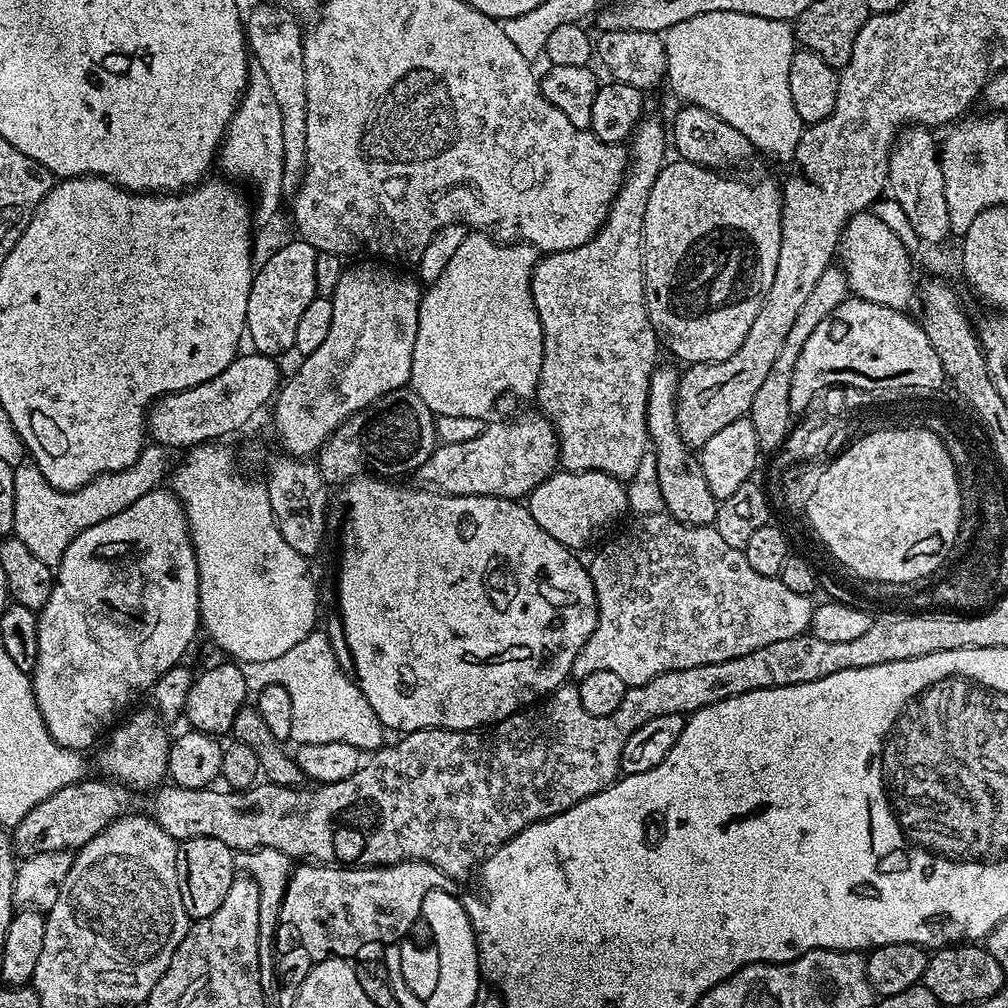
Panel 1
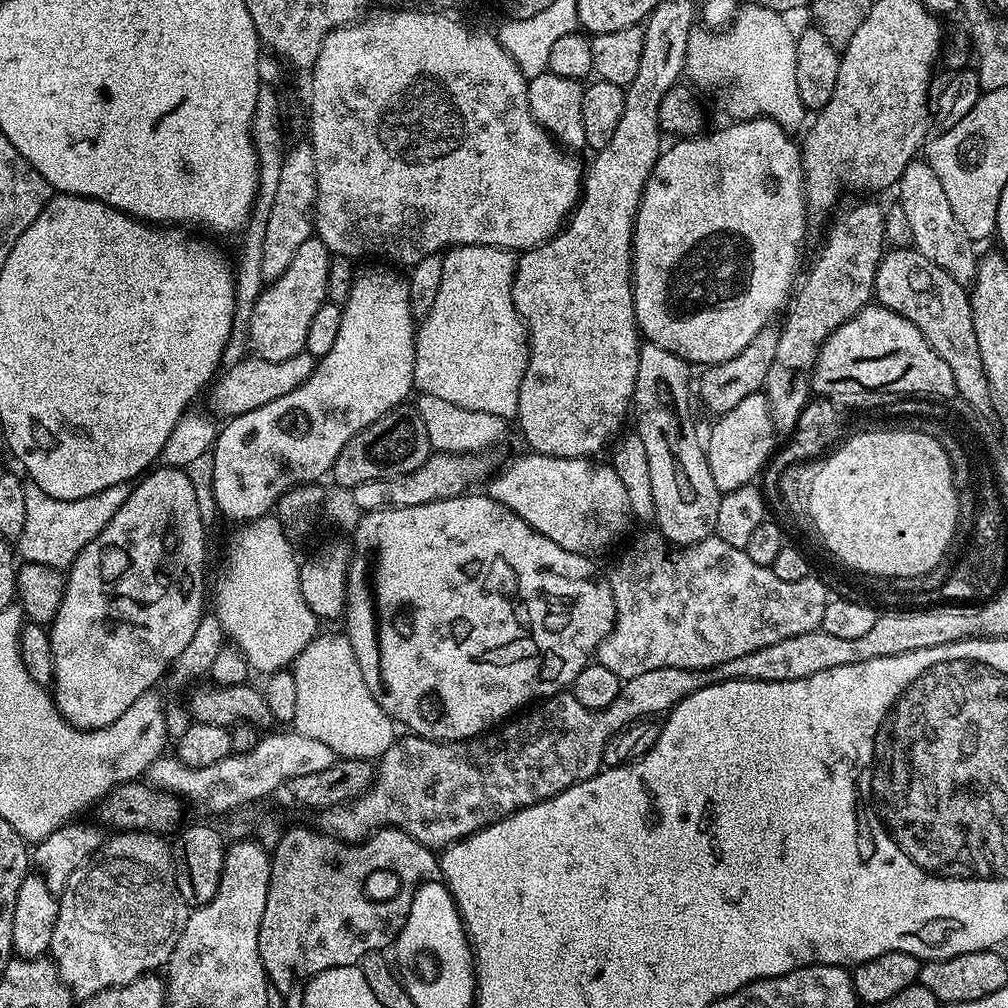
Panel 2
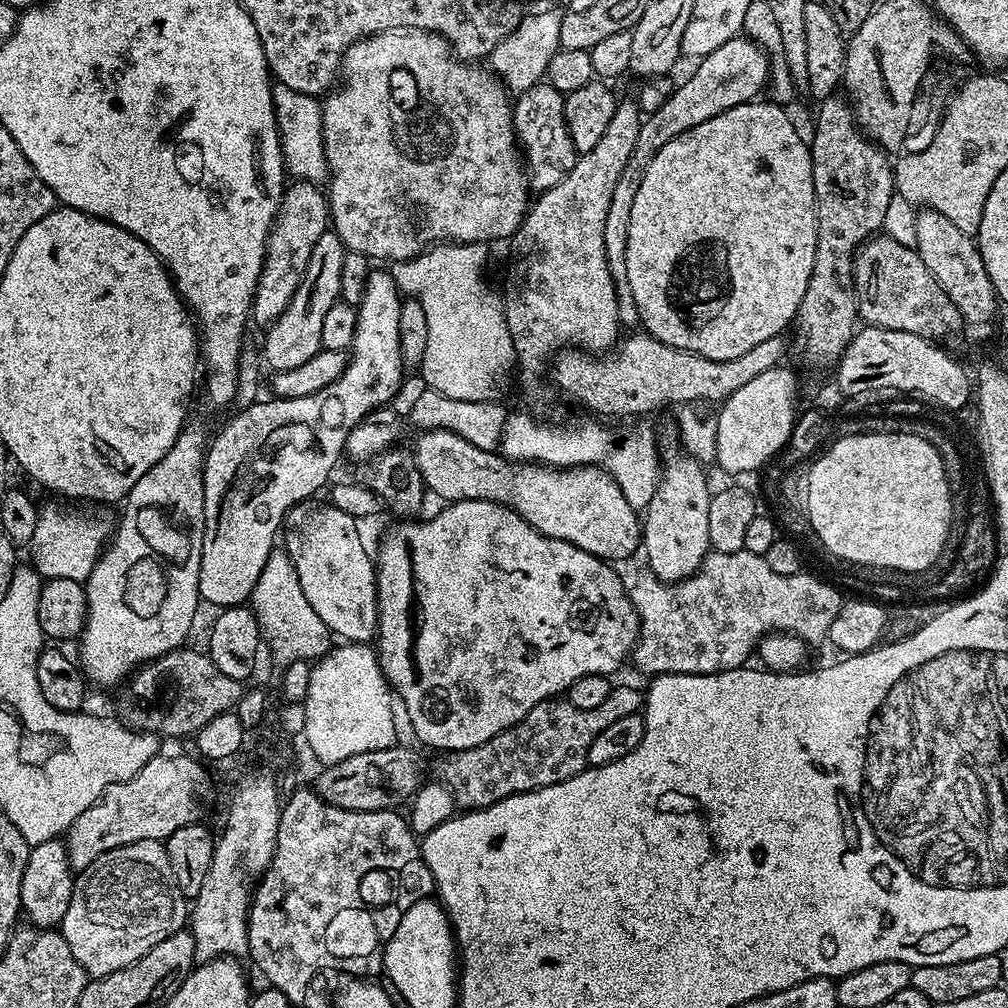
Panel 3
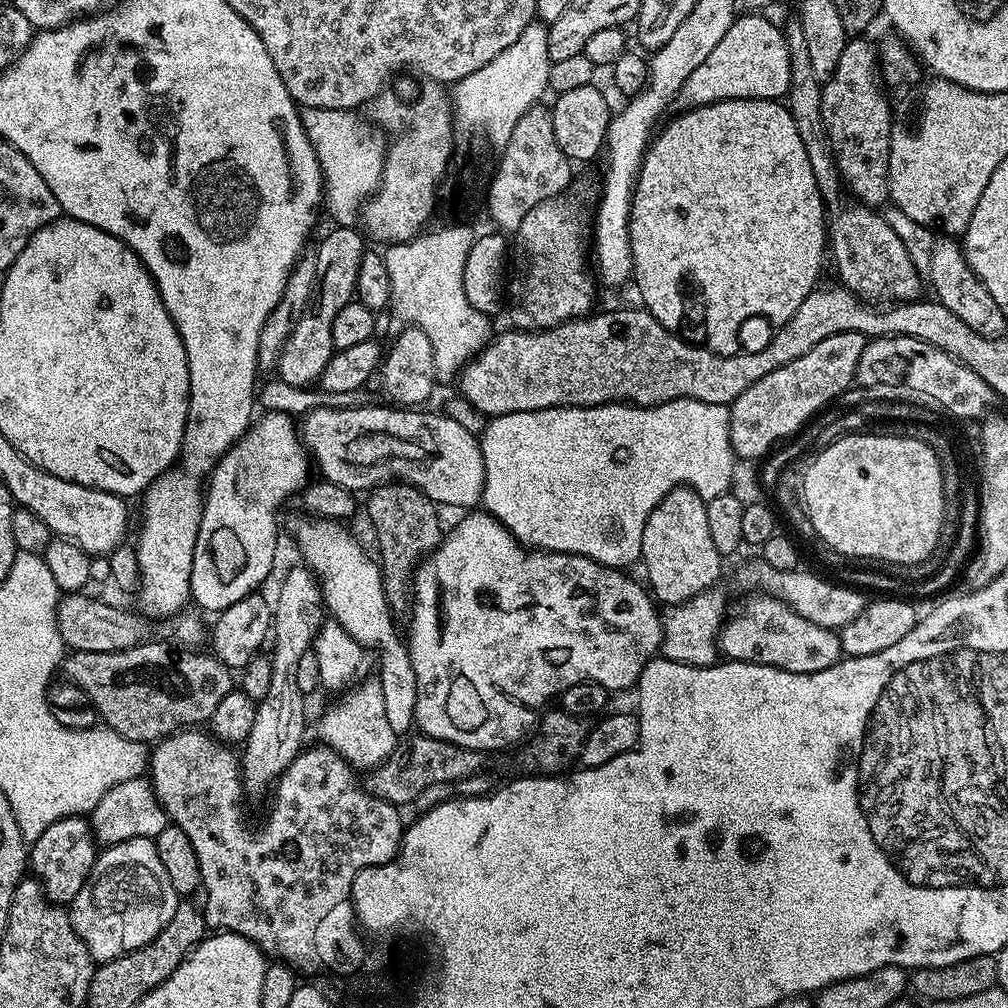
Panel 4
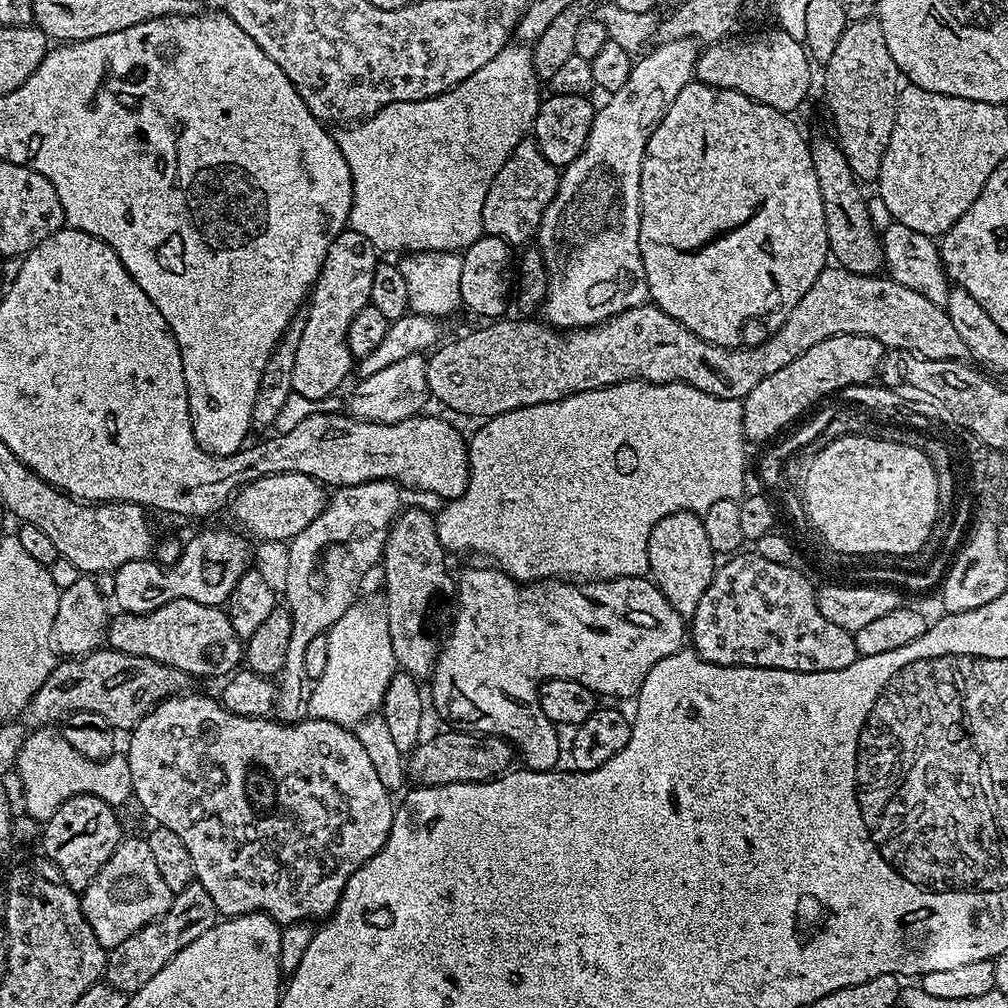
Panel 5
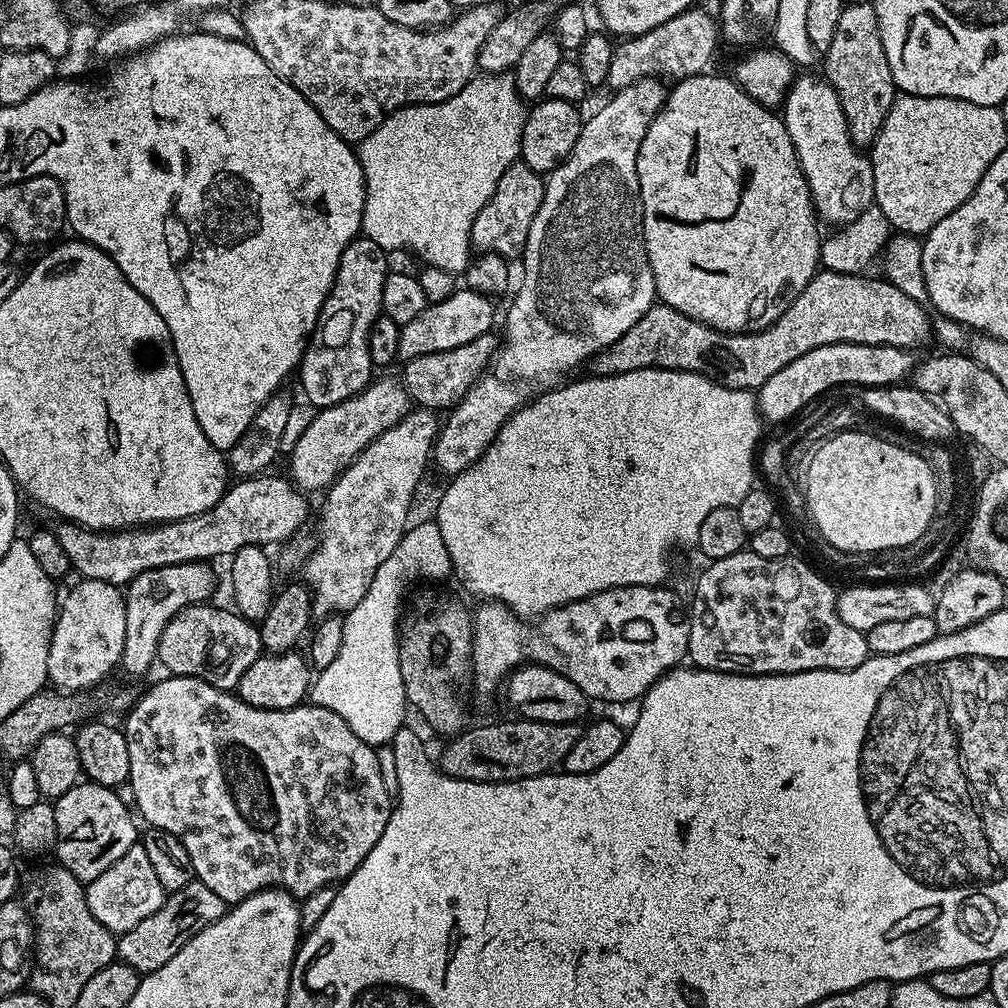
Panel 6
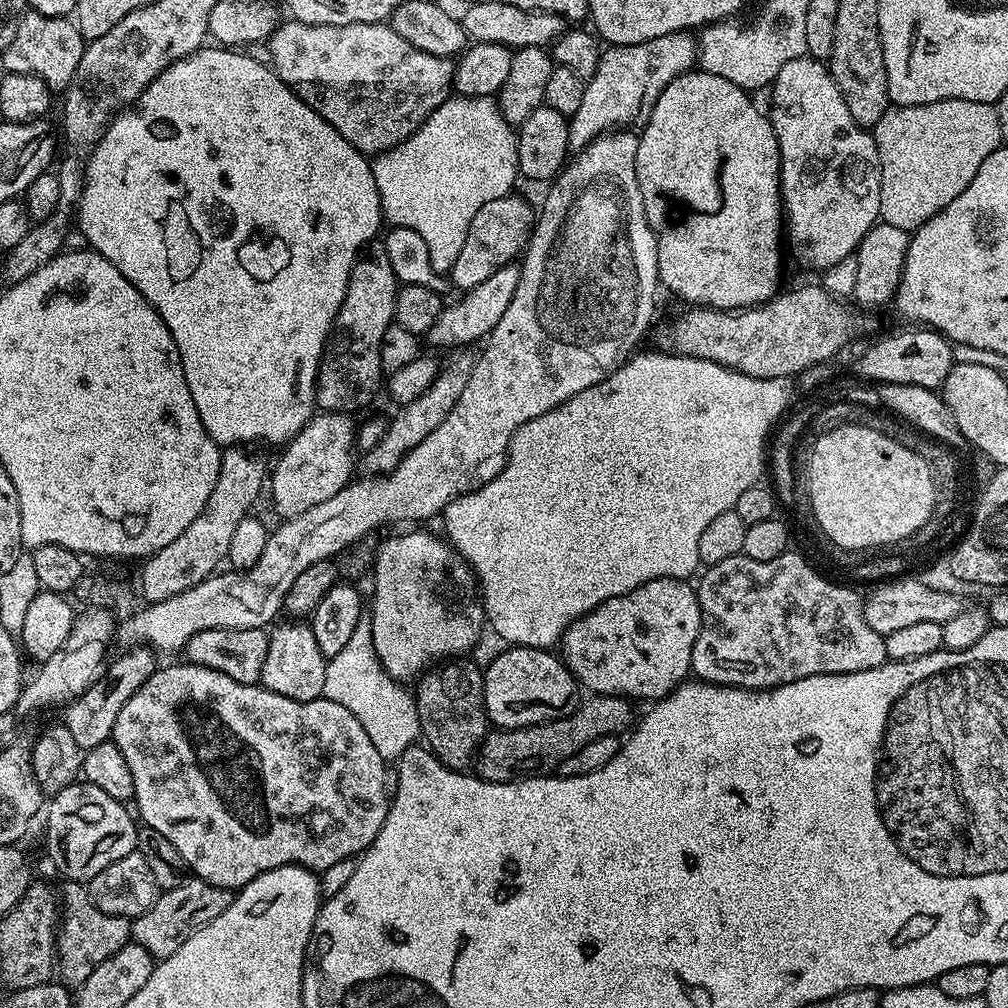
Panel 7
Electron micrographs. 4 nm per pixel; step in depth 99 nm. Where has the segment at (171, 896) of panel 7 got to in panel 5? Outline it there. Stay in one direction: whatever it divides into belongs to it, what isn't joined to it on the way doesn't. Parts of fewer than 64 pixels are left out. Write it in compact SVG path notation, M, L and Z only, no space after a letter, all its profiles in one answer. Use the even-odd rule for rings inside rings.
M193 882L186 886L186 890L175 893L172 897L172 905L166 910L166 914L159 916L157 920L150 921L142 930L130 934L126 942L118 942L108 952L108 967L106 969L107 983L113 984L119 992L131 994L142 990L174 954L178 954L194 938L206 934L218 923L218 913L210 894L206 894L206 886Z

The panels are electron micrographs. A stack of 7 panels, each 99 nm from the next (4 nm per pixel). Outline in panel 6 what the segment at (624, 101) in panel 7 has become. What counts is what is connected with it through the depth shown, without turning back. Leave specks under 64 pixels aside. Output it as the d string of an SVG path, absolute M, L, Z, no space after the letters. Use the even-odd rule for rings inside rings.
M688 8L682 14L670 18L670 22L654 26L654 30L646 34L621 39L612 49L607 83L613 84L611 87L619 90L646 76L683 78L707 73L708 63L716 52L718 24L713 17L711 20L710 17L704 16L702 8Z

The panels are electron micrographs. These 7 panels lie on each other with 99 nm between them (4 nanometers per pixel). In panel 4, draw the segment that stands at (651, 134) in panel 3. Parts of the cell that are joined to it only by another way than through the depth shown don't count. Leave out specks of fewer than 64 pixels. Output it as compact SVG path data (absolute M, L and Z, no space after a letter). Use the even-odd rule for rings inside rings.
M750 12L739 15L731 24L725 37L710 50L710 55L686 78L682 90L676 96L675 105L682 110L710 105L718 101L728 100L778 100L788 93L790 84L789 47L783 29L765 15Z

